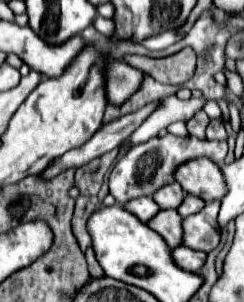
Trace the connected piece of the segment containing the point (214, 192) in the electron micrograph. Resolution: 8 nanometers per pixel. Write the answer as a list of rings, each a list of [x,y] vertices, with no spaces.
[[[206,157],[190,159],[178,165],[178,169],[174,171],[174,179],[186,193],[206,201],[222,199],[226,195],[226,183],[222,179],[220,167]]]

